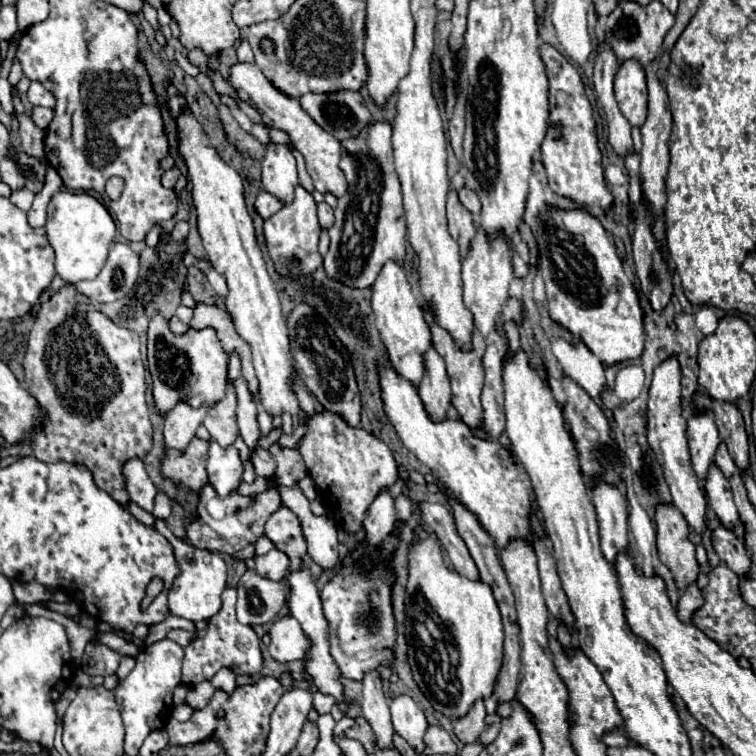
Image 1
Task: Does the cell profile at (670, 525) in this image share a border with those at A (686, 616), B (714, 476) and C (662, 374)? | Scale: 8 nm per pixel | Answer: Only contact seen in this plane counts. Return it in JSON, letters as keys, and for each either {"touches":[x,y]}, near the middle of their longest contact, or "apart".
{"A":{"touches":[688,586]},"B":"apart","C":{"touches":[682,515]}}

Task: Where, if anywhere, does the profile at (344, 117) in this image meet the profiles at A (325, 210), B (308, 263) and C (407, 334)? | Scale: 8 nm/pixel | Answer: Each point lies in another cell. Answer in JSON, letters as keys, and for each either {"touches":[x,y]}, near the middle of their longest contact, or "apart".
{"A":"apart","B":"apart","C":"apart"}

